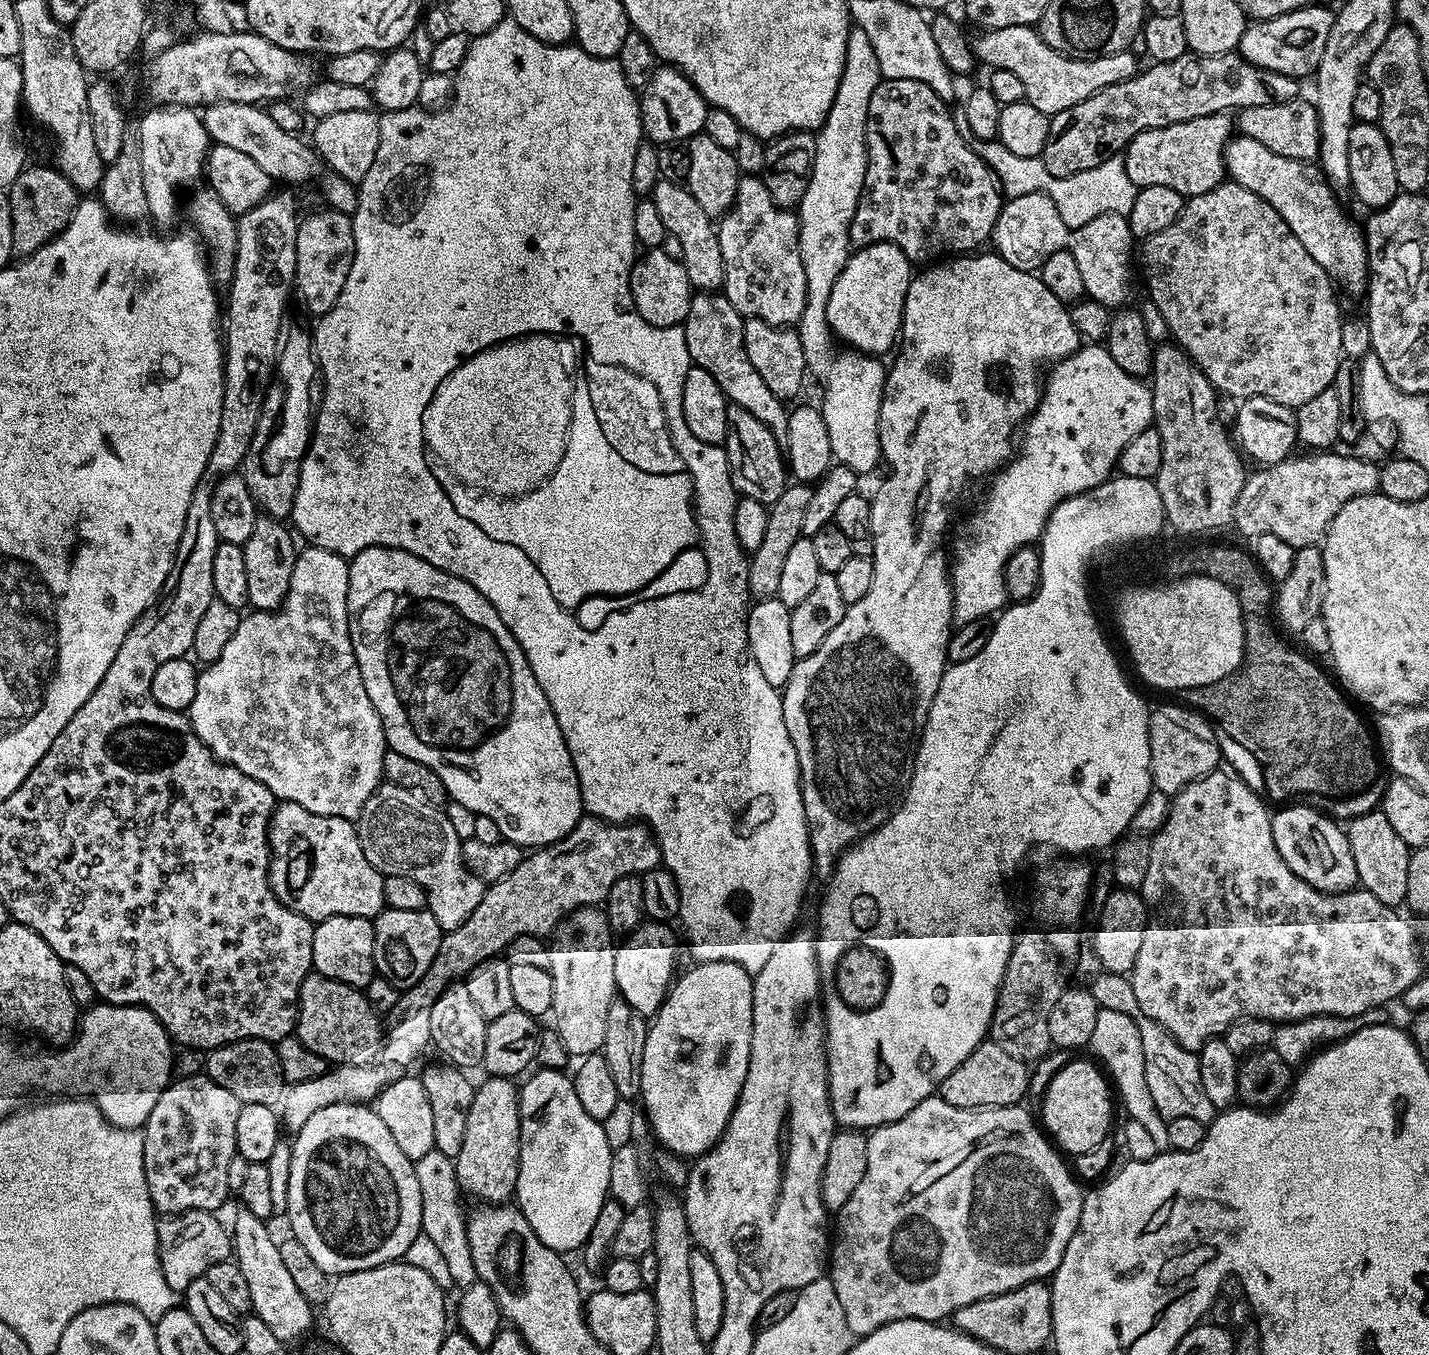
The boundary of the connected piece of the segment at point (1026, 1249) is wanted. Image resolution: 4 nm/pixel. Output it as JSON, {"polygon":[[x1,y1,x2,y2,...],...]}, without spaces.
{"polygon":[[933,1094,918,1102,918,1106,910,1110,910,1114,883,1124,880,1128,873,1128,867,1133,866,1175,854,1189,854,1195,846,1201,846,1206,842,1206,842,1210,835,1213,834,1235,830,1240,830,1279,834,1294,838,1294,838,1303,842,1305,842,1314,846,1314,846,1326,850,1326,853,1337,868,1336,882,1325,899,1320,944,1322,955,1312,962,1310,962,1306,970,1306,970,1302,1006,1294,1024,1284,1047,1281,1052,1273,1058,1270,1062,1254,1080,1221,1084,1192,1081,1181,1073,1175,1069,1165,1068,1168,1064,1165,1065,1157,1053,1147,1049,1137,1041,1131,1038,1124,1037,1128,1024,1106,959,1108,950,1106,950,1102]]}

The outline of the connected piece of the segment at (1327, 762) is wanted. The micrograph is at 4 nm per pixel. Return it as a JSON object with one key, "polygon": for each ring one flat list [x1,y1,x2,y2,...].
{"polygon":[[1244,614,1244,661,1240,663,1240,667,1236,669,1236,671,1231,672,1226,678,1222,678,1218,682,1214,682,1213,684,1207,684,1206,686,1202,686,1201,688,1185,688,1182,692,1182,697,1184,696,1183,703,1187,705,1187,707,1203,714,1213,725,1218,726,1219,731,1223,733,1225,737,1226,735,1229,736,1230,739,1233,740,1234,743,1237,744,1240,748,1245,748,1246,751,1249,752,1250,755,1253,756,1254,759,1257,760,1258,763,1261,764,1262,767,1264,767,1264,774,1262,776,1262,780,1264,782,1264,786,1266,790,1264,789,1265,795,1267,794,1274,800,1284,800,1280,802,1288,802,1292,796,1296,794,1314,794,1316,796,1346,796,1352,792,1358,792,1362,789,1364,789,1366,786,1370,785,1372,780,1376,776,1376,756,1378,760,1378,748,1377,745,1374,743,1374,736,1372,733,1372,736,1370,733,1368,733,1368,728,1366,725,1364,725,1364,720,1362,717,1359,716,1358,713,1355,712,1354,709,1352,709,1353,701,1349,699,1347,695,1337,685,1334,683,1333,677,1329,675,1327,676,1326,673,1323,672,1322,669,1319,668,1317,661,1313,659,1311,655,1305,654,1303,651,1295,652,1294,649,1291,648,1290,645,1287,644,1286,641,1283,640,1282,637,1279,636,1278,633,1276,633,1277,625,1274,623,1274,620,1264,620,1264,618,1260,618,1260,614]]}

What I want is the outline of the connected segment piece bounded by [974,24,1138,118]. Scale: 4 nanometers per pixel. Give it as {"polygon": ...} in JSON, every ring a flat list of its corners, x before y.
{"polygon":[[1027,24,989,28,979,35,974,40,977,61,981,65,988,64,989,69,1001,68,1013,72,1026,89,1024,99,1029,104,1038,106,1038,110,1042,110,1050,118,1062,110,1070,110,1070,106,1078,106,1078,102,1086,102,1090,94,1106,86,1128,80,1138,71,1136,56,1132,50,1079,60,1077,56,1063,56,1058,50,1054,50,1054,46,1046,46,1039,31]]}

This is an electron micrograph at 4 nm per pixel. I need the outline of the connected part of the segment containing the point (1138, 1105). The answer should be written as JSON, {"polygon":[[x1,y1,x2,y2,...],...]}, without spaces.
{"polygon":[[1101,1008,1094,1025,1090,1048,1091,1051,1096,1051,1095,1059,1103,1065,1110,1077,1110,1084,1118,1097,1119,1107,1121,1104,1128,1111,1127,1119,1139,1122,1154,1137,1154,1146,1157,1150,1167,1149,1166,1126,1168,1121,1164,1120,1157,1107,1154,1106,1150,1089,1146,1084,1145,1055,1142,1054,1141,1035,1138,1034,1135,1019,1127,1017,1126,1014,1120,1014,1116,1010]]}

